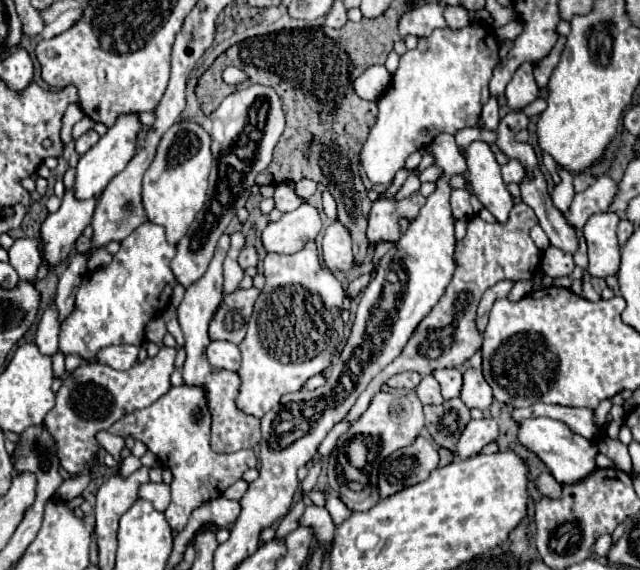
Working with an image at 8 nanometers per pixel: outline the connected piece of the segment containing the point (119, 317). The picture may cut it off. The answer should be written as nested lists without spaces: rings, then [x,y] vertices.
[[[144,223],[134,229],[114,255],[108,267],[102,267],[78,287],[74,311],[62,321],[60,351],[64,355],[78,353],[82,359],[92,359],[98,349],[108,345],[140,345],[144,327],[156,315],[162,315],[170,303],[172,289],[178,285],[170,261],[176,255],[176,245],[168,243],[164,229],[154,223]]]

